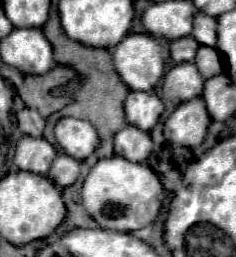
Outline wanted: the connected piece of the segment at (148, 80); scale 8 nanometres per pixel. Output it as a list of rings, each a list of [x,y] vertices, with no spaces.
[[[129,33],[111,55],[115,71],[133,91],[151,91],[165,73],[161,45],[147,33]]]

